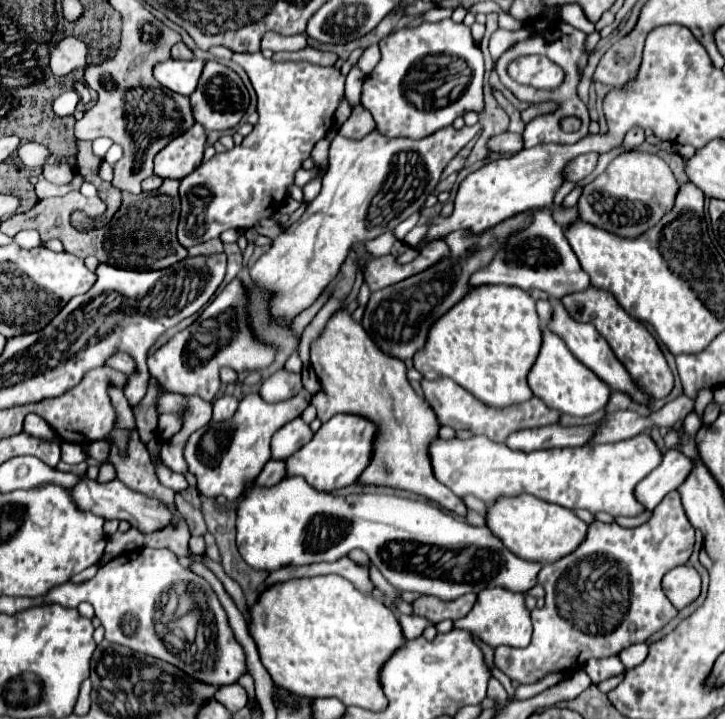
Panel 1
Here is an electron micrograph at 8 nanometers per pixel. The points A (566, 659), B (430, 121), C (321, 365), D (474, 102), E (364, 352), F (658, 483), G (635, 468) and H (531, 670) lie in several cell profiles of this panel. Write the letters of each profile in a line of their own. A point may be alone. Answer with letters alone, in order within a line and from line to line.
A H
B D
C E
F
G

